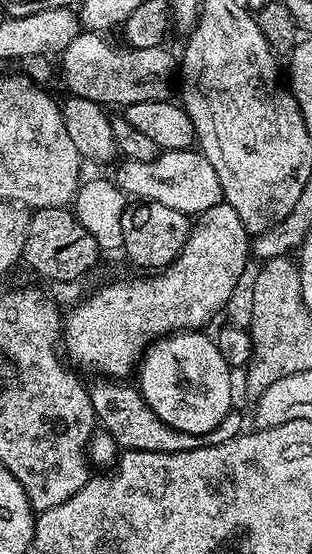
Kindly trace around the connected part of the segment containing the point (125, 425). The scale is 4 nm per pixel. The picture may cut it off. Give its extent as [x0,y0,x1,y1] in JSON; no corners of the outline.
[88,378,217,452]

